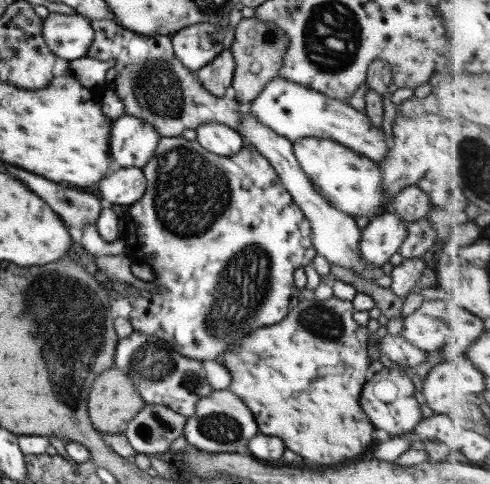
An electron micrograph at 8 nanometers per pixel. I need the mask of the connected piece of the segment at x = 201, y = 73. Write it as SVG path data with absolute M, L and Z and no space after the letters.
M222 49L206 66L195 71L198 82L211 95L222 97L226 88L231 85L234 61L230 50Z

